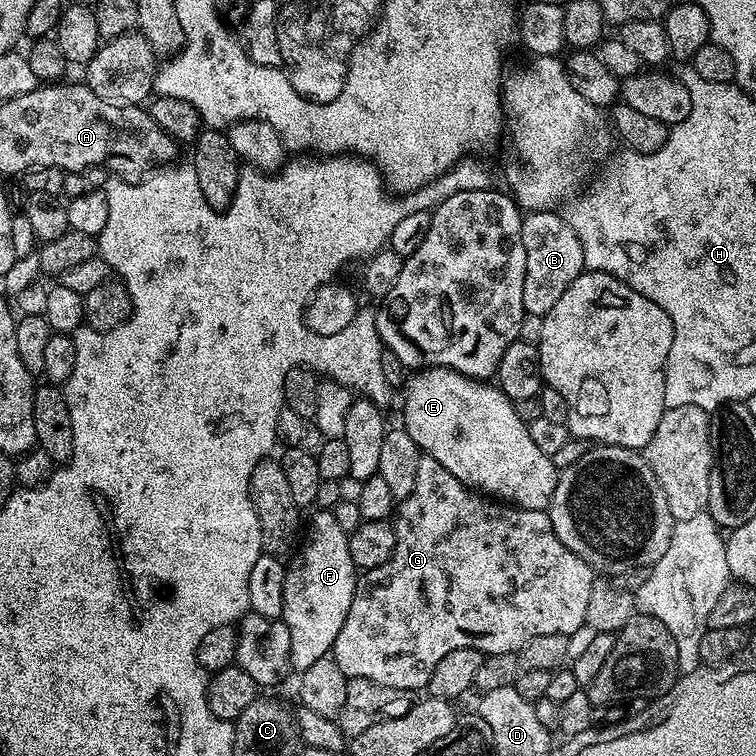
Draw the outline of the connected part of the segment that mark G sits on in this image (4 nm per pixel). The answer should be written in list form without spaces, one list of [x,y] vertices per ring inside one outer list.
[[[421,455],[418,462],[418,482],[414,482],[414,490],[404,500],[399,501],[394,512],[396,525],[396,545],[394,554],[382,566],[369,568],[357,579],[354,598],[350,602],[350,614],[346,614],[346,622],[342,622],[342,630],[334,642],[331,657],[338,662],[338,670],[349,678],[366,678],[370,682],[382,682],[382,686],[394,686],[402,690],[424,690],[430,682],[430,674],[434,674],[434,666],[450,650],[473,648],[483,652],[485,656],[519,652],[530,638],[538,634],[574,634],[585,622],[586,606],[590,602],[590,590],[594,579],[594,569],[574,550],[562,546],[558,534],[554,534],[547,511],[539,508],[518,508],[515,504],[501,502],[491,496],[483,495],[474,488],[468,488],[442,462],[434,462],[432,456]]]

